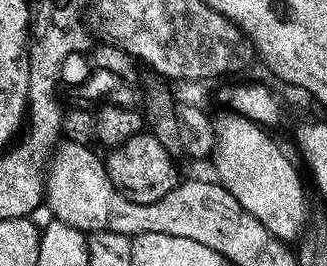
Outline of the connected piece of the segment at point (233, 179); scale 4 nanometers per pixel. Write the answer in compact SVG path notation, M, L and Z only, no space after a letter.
M227 111L226 116L217 117L216 131L218 142L212 153L214 168L218 171L217 179L256 218L273 236L287 242L294 242L307 231L306 224L306 188L302 185L302 176L294 169L294 164L282 153L282 148L269 136L267 129L247 116L239 116L237 112Z

